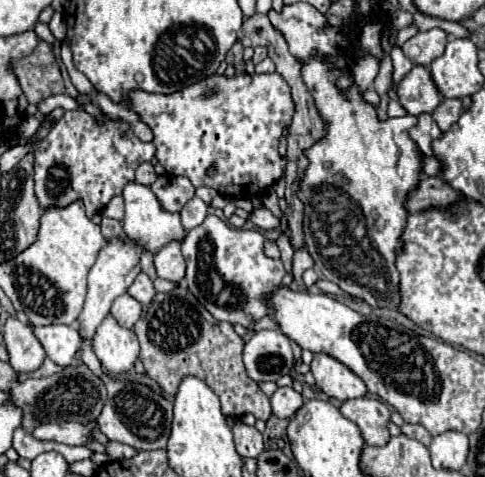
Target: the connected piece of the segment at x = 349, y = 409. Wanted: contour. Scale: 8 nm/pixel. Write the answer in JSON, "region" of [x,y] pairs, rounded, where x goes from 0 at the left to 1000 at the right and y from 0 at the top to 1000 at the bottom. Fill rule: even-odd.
{"region":[[[753,828],[740,836],[715,836],[703,849],[703,866],[744,899],[757,933],[798,929],[802,920],[798,883],[806,866],[786,836],[765,828]]]}

